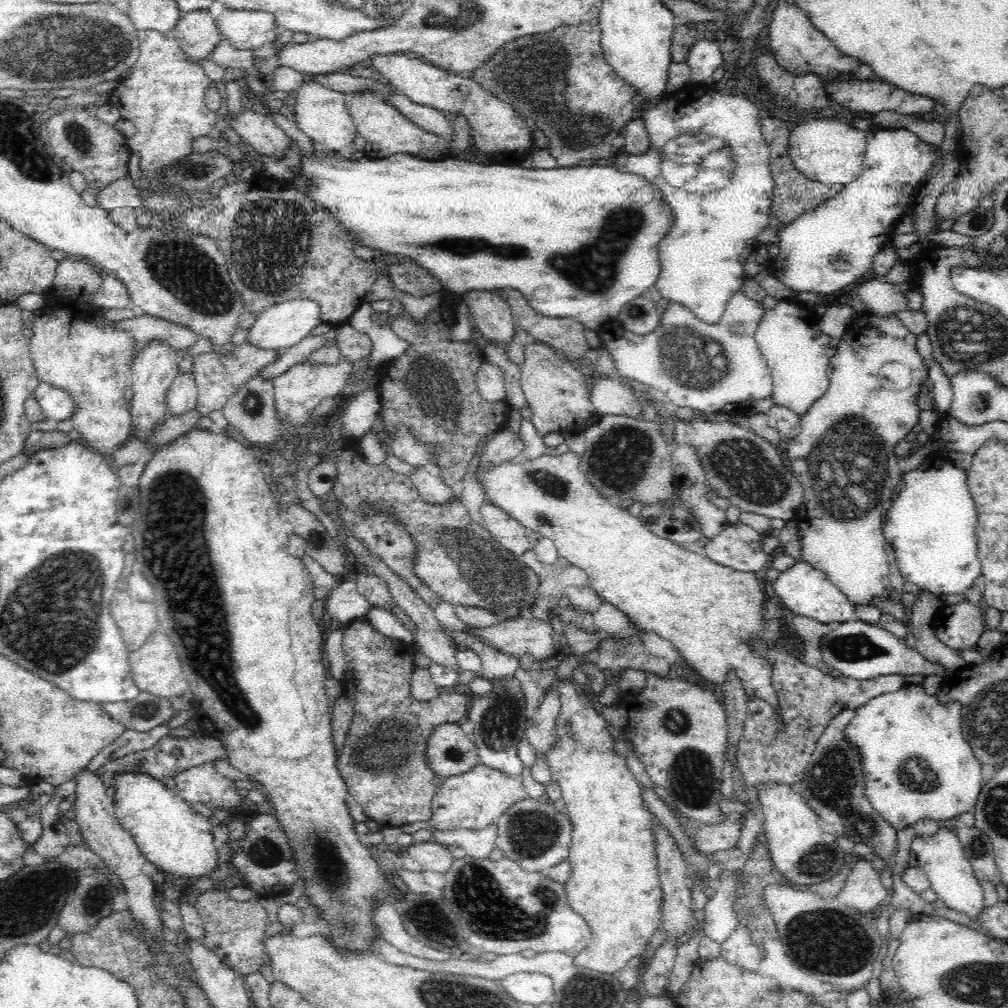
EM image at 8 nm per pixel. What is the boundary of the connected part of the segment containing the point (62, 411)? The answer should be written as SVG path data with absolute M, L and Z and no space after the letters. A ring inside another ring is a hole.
M39 381L34 390L34 398L47 419L60 422L71 419L74 415L75 402L73 402L72 395L50 383Z

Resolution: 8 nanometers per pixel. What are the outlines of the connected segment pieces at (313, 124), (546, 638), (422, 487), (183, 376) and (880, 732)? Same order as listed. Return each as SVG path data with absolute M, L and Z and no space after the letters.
M307 77L297 90L295 103L295 122L297 127L313 142L328 152L347 151L357 135L352 115L344 107L345 94L326 88Z
M525 615L477 629L477 638L502 654L517 659L529 654L534 660L542 661L556 653L552 631L549 622Z
M416 466L409 476L424 501L432 504L445 504L454 500L454 491L438 474L426 466Z
M177 372L166 390L167 413L172 416L182 416L196 408L198 393L192 372Z
M909 684L896 692L871 698L855 709L855 715L845 728L845 740L862 757L866 798L872 803L872 809L897 832L923 819L942 826L954 825L957 816L974 808L984 780L980 772L982 766L962 734L961 710L960 702L942 703L936 695L926 694L922 684Z

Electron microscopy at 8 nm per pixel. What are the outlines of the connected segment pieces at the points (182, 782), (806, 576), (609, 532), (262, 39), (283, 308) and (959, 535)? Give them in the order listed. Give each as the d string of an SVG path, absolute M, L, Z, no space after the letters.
M210 762L179 773L174 781L173 792L191 805L202 802L212 809L227 811L240 807L246 799L246 794L240 792L232 780L218 774Z
M800 560L794 562L794 566L790 566L788 570L779 574L772 583L772 587L785 608L791 610L795 616L807 616L822 622L822 624L843 623L854 616L855 607L848 602L847 596L840 592L840 589L827 577L825 572L816 570L807 562Z
M567 451L563 454L551 456L544 453L535 459L526 459L526 457L519 457L500 463L499 465L488 467L487 469L482 469L478 467L476 470L476 480L484 486L484 496L485 500L491 502L494 506L499 506L500 510L509 514L512 518L515 518L524 528L531 531L536 531L541 534L544 538L551 540L558 550L558 556L562 556L570 562L570 565L577 566L582 570L586 570L589 577L589 584L596 591L598 596L601 596L603 600L613 604L618 610L621 610L631 622L635 622L637 626L642 631L652 631L660 635L664 640L670 640L676 648L681 652L682 656L688 660L688 664L702 676L708 682L713 682L714 684L722 684L727 677L729 672L736 673L736 676L740 681L742 681L743 687L745 688L745 693L748 698L760 698L772 705L776 709L776 713L779 713L779 702L775 691L775 687L771 685L771 674L772 667L767 660L756 656L751 651L751 646L749 644L756 638L764 639L768 645L775 645L780 638L780 632L782 631L783 620L780 616L772 619L764 618L764 608L762 603L765 602L767 596L763 589L763 580L761 579L761 573L742 573L730 568L729 566L724 566L714 562L711 558L707 556L699 556L698 554L687 551L684 547L673 543L667 538L660 538L648 530L645 527L639 517L635 517L628 513L628 510L624 510L621 507L612 506L610 500L608 500L604 495L598 492L598 489L586 479L584 473L580 472L579 464L581 462L580 457L573 452Z
M226 9L215 18L217 27L236 50L250 50L272 44L279 36L280 31L275 26L273 14L264 11L234 11Z
M292 299L264 310L257 316L254 324L249 328L250 333L246 338L246 344L263 350L288 350L309 337L309 335L321 324L321 309L316 302L308 299Z
M932 452L930 456L914 470L902 475L904 479L904 490L898 492L898 498L892 502L892 508L886 514L884 522L884 534L886 542L896 552L898 568L905 582L912 582L918 588L928 590L932 594L961 594L974 585L974 580L981 575L981 566L978 556L976 556L976 510L974 510L974 500L970 498L968 492L967 474L963 469L958 469L952 463L942 460L938 452Z

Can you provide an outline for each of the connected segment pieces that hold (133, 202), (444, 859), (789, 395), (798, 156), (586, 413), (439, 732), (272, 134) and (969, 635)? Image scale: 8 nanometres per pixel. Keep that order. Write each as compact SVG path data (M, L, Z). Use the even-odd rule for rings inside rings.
M130 175L119 178L96 192L97 204L105 211L123 206L129 206L133 209L142 207L148 194L150 194L150 189L137 189Z
M434 840L410 845L404 850L412 860L416 860L422 870L432 870L432 872L448 872L453 857L450 854L450 847L434 842Z
M782 300L779 304L776 304L772 310L768 310L762 317L760 321L759 329L756 330L756 334L754 335L754 339L756 339L756 343L758 343L758 347L760 348L761 353L764 355L766 359L768 368L771 370L771 377L773 382L773 392L770 396L774 405L787 407L790 411L794 412L796 415L804 416L806 412L808 412L809 407L814 405L814 402L817 402L821 396L824 394L825 390L828 390L829 386L829 376L828 376L828 362L830 362L830 356L828 356L828 352L833 352L833 350L828 350L830 348L828 344L828 336L824 334L824 332L820 331L820 328L817 326L819 315L815 313L809 313L809 311L795 302L795 300Z
M810 118L793 126L788 144L794 166L811 181L842 186L862 174L866 134L852 128L852 124L836 118Z
M538 342L527 345L526 350L524 350L523 365L519 367L521 370L520 386L526 401L528 401L528 407L532 411L530 421L536 427L540 437L544 438L548 432L560 432L563 435L566 433L584 433L599 418L591 402L590 389L586 386L588 376L573 367L569 361L550 346Z
M457 723L436 726L428 738L426 759L429 768L444 778L462 775L479 764L477 748Z
M250 109L241 110L238 115L228 114L230 124L230 134L240 136L248 147L254 148L261 156L275 156L275 158L284 158L286 156L286 148L290 146L291 138L270 118L262 113L257 113Z
M966 599L948 606L946 610L948 612L935 623L939 626L937 637L940 642L957 653L960 650L976 650L980 636L987 630L981 609Z

